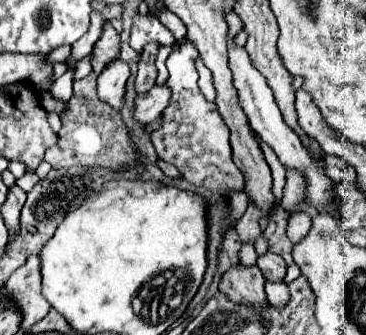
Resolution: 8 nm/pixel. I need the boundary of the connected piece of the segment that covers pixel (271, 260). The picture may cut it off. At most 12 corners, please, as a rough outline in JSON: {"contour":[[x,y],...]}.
{"contour":[[276,253],[258,257],[256,265],[268,281],[282,281],[286,263]]}

